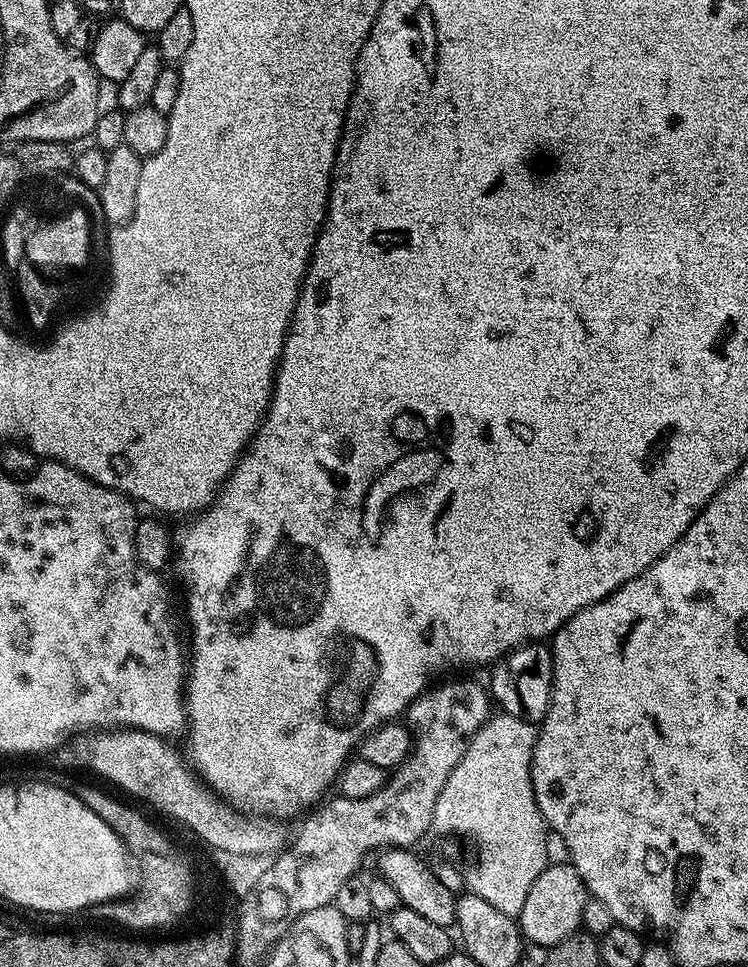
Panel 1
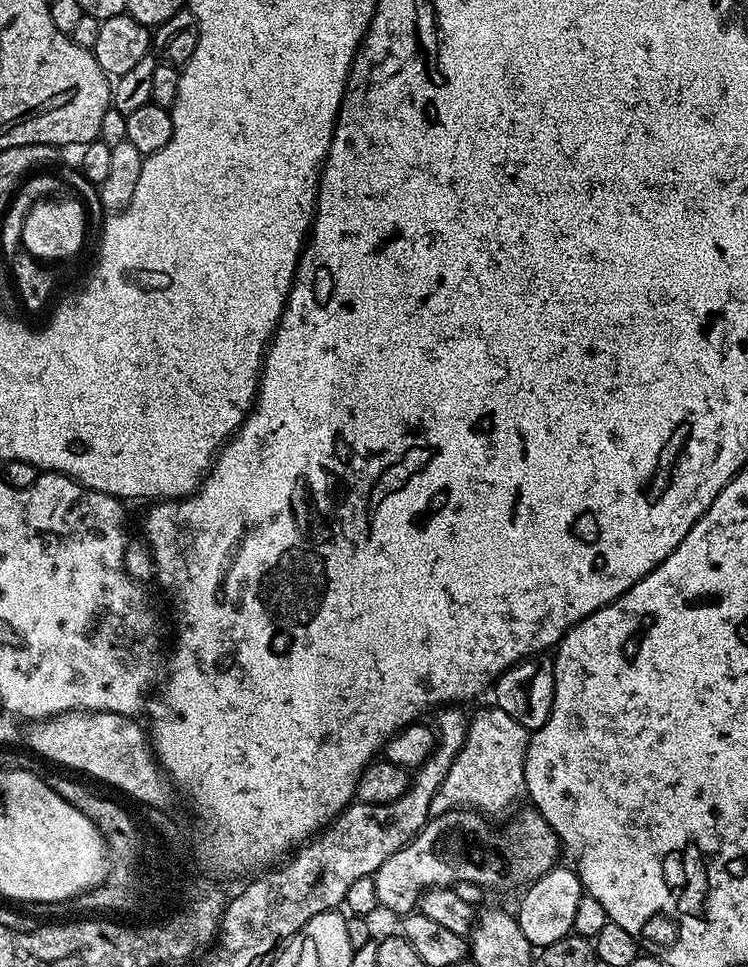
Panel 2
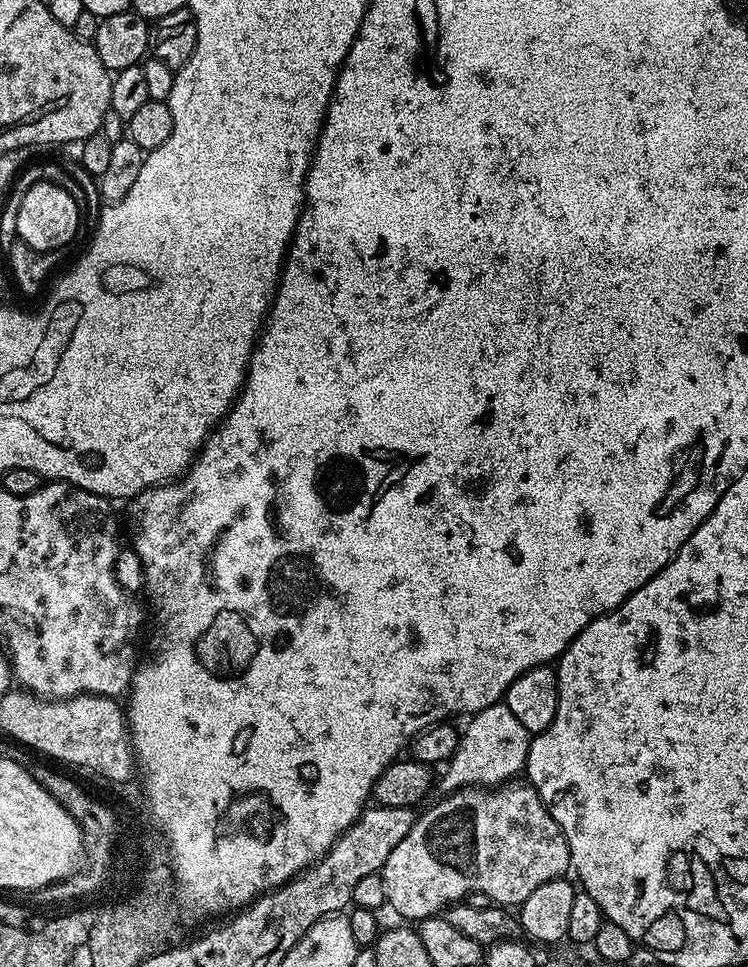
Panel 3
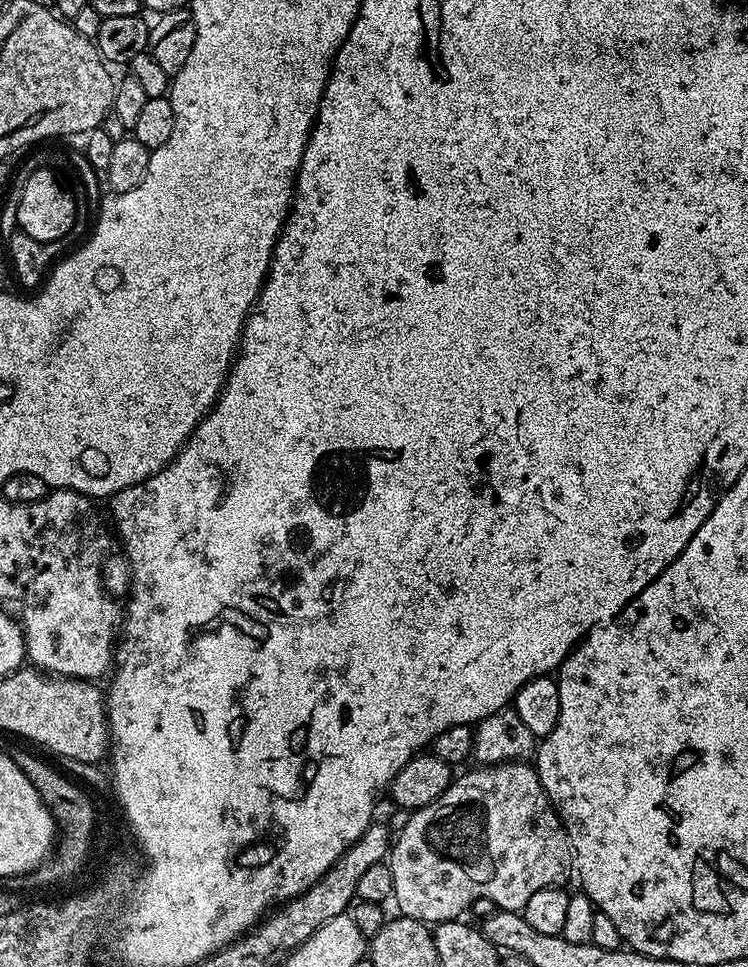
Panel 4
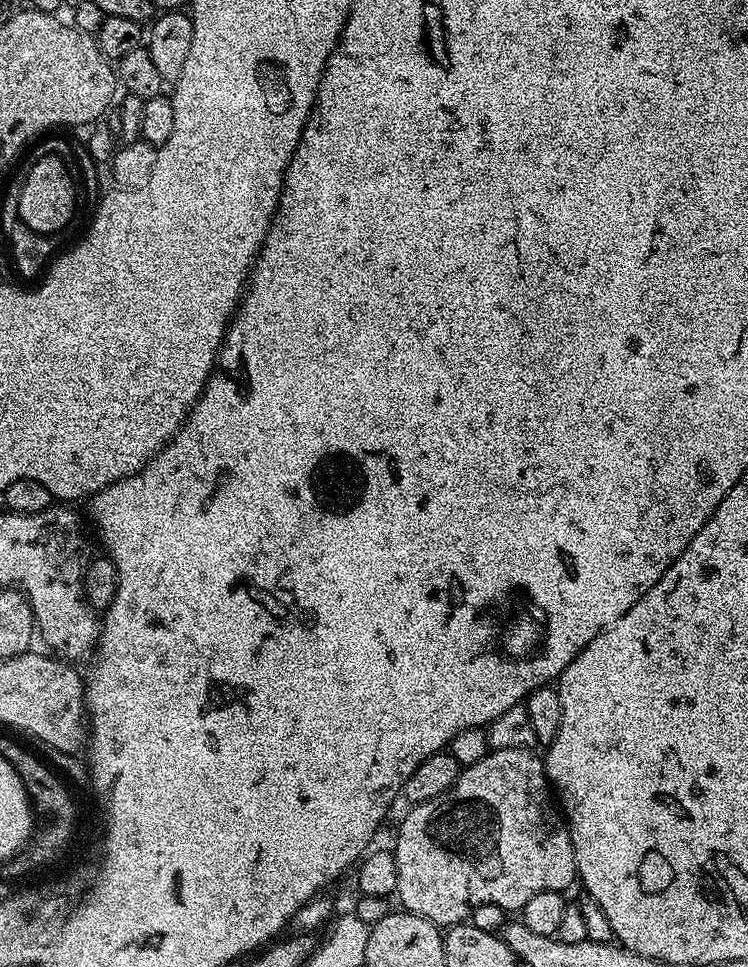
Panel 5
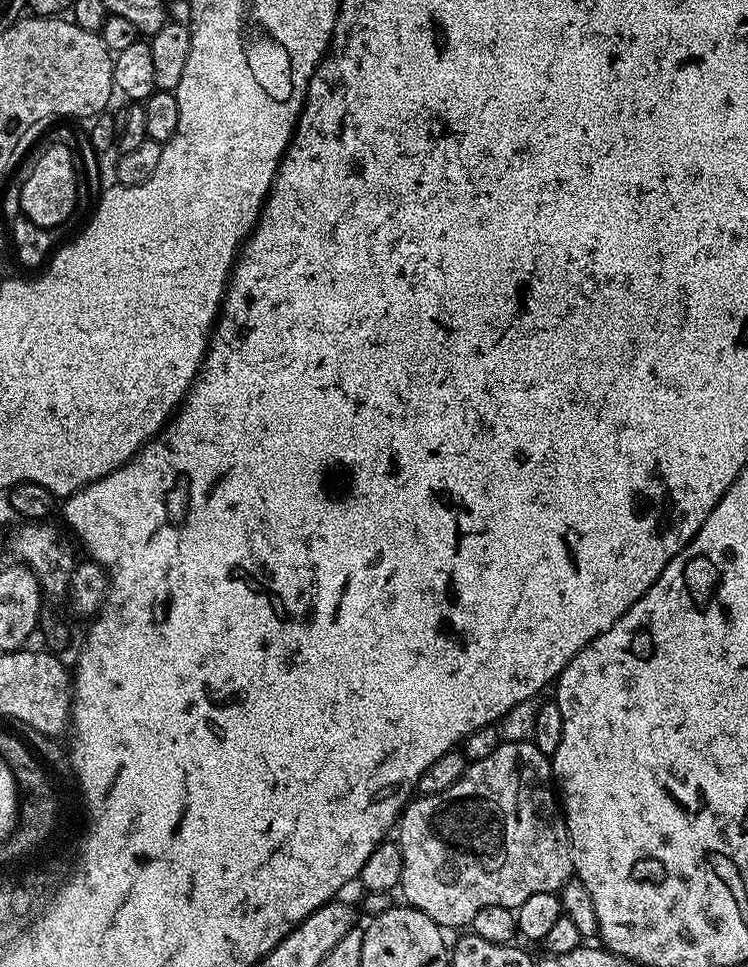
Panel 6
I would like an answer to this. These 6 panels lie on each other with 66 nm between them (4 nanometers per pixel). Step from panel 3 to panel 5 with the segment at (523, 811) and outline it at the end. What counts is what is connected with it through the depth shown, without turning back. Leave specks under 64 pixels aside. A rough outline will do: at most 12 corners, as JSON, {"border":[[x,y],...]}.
{"border":[[498,748],[407,809],[403,911],[437,926],[577,883],[543,759]]}

